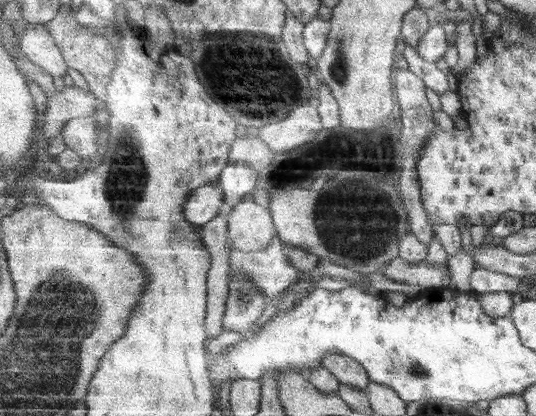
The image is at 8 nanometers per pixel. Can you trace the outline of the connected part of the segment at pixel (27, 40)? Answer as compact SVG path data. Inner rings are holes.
M27 23L20 40L27 58L53 77L67 75L68 65L47 25Z

